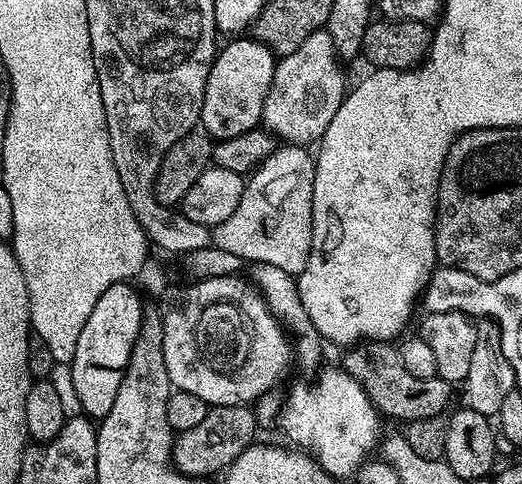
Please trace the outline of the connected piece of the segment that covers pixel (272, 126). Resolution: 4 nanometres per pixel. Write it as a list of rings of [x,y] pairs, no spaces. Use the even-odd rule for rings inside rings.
[[[325,30],[309,34],[293,54],[276,63],[263,107],[262,127],[288,145],[314,145],[325,134],[329,122],[333,122],[333,114],[337,114],[343,97],[349,91],[342,67],[331,35]]]

